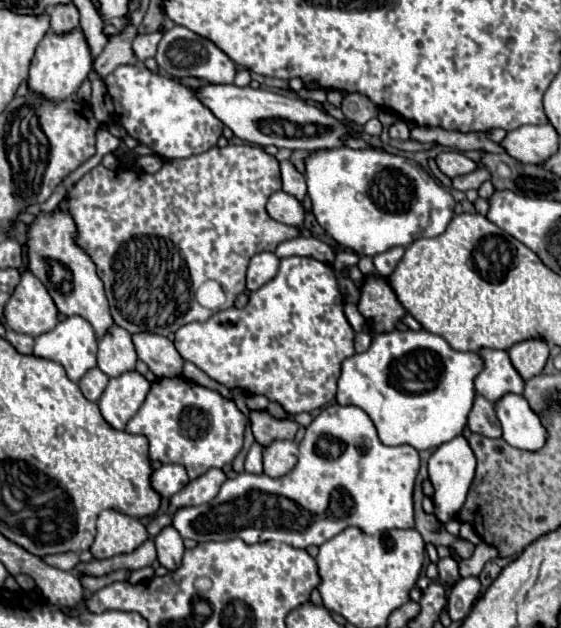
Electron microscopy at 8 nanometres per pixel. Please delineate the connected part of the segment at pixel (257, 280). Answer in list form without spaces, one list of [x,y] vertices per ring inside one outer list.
[[[273,252],[255,254],[247,268],[247,290],[257,290],[269,282],[279,270],[279,258]]]

